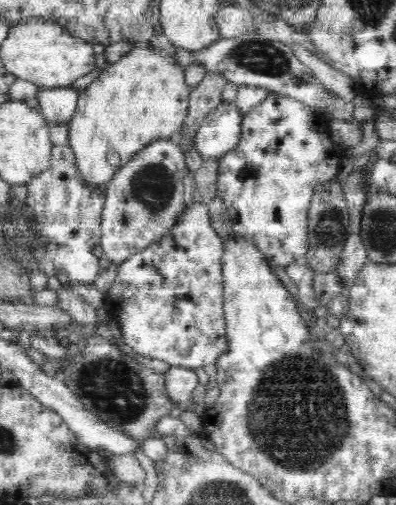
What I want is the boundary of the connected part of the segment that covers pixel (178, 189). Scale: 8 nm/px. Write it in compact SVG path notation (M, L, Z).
M176 138L154 140L149 143L126 165L122 165L116 171L109 183L104 185L104 191L99 244L110 263L118 266L124 264L135 253L141 252L169 235L180 223L185 211L199 198L195 173L191 172L189 166L186 165L183 149L180 149Z

